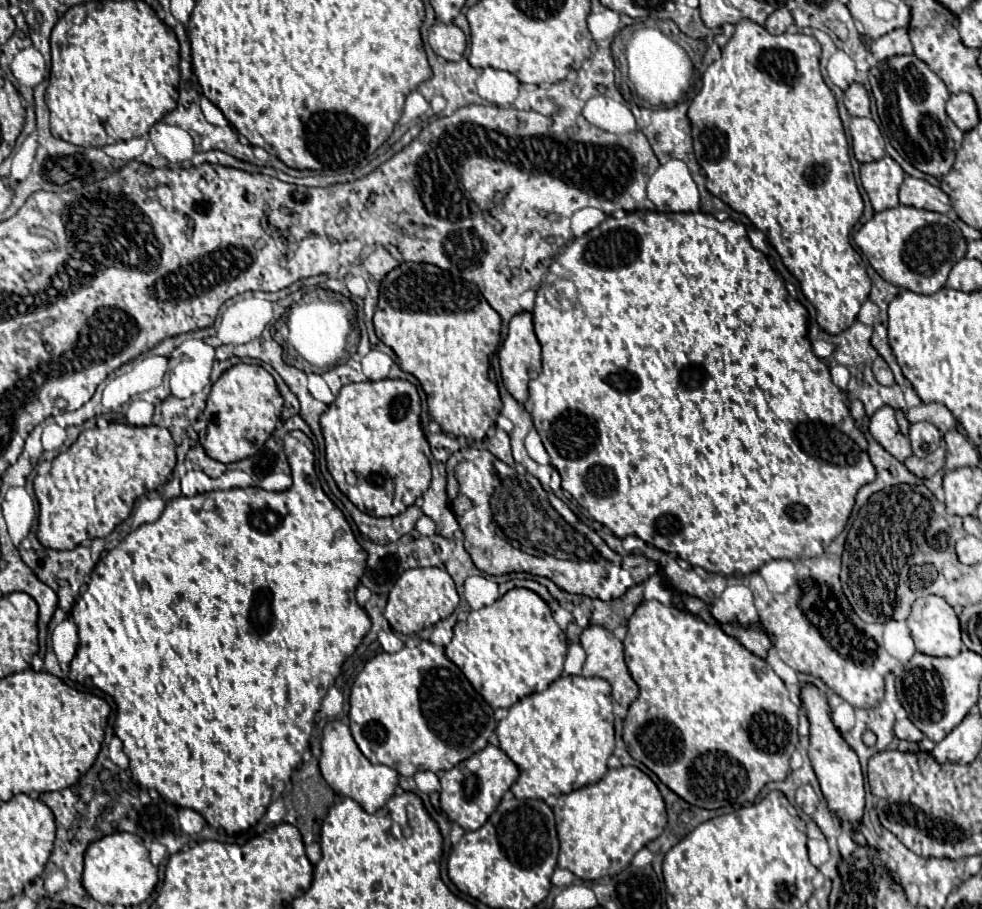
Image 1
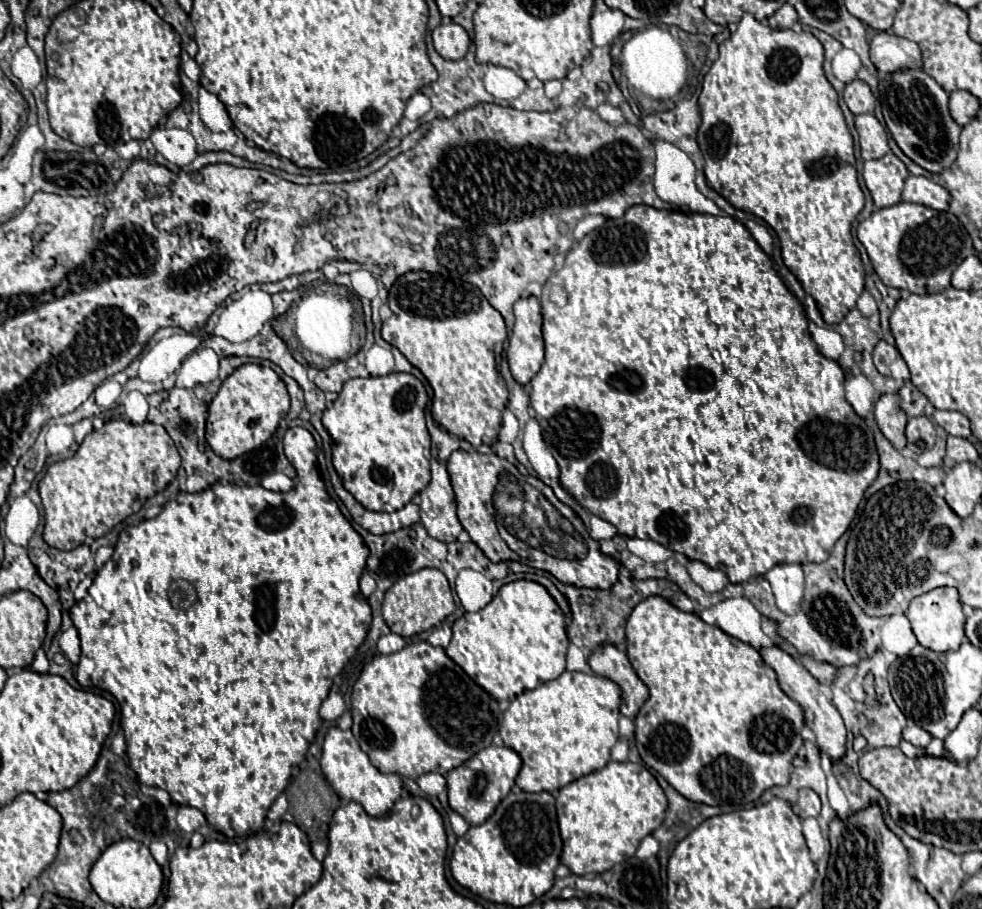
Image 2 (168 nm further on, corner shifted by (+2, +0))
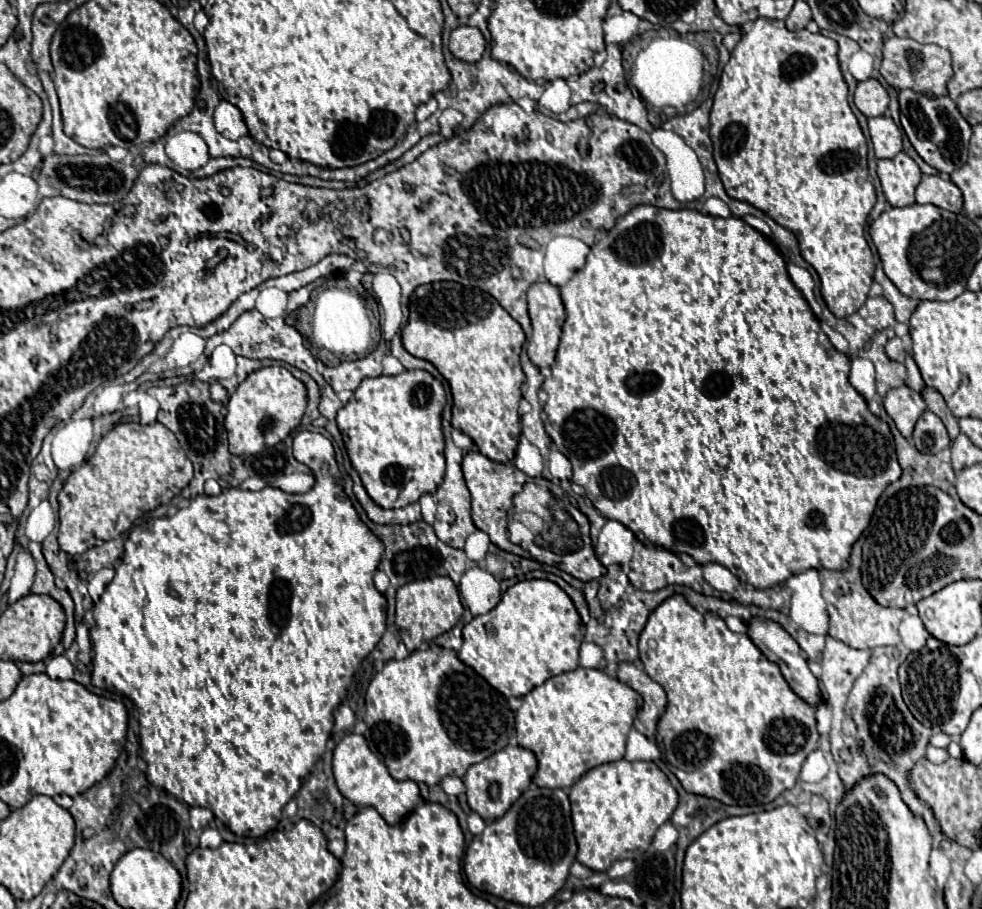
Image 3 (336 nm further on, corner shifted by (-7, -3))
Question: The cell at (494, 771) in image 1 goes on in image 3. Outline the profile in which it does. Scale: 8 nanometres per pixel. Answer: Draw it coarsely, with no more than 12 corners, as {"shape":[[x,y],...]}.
{"shape":[[506,745],[464,775],[472,811],[500,819],[528,789],[536,757]]}

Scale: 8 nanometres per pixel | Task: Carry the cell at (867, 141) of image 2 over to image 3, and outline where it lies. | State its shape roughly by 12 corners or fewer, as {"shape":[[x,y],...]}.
{"shape":[[892,117],[868,119],[878,159],[902,151],[902,135]]}

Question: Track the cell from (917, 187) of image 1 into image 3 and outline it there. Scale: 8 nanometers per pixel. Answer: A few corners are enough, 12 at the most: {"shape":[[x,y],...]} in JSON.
{"shape":[[922,175],[916,203],[960,213],[962,193],[950,179]]}

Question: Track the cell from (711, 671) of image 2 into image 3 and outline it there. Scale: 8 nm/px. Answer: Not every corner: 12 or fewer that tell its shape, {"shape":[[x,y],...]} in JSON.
{"shape":[[682,595],[640,633],[688,793],[766,805],[818,745],[746,633]]}

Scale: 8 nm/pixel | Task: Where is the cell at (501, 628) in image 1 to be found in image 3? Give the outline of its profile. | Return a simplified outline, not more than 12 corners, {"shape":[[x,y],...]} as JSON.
{"shape":[[520,581],[462,629],[458,657],[502,695],[578,669],[582,621]]}

